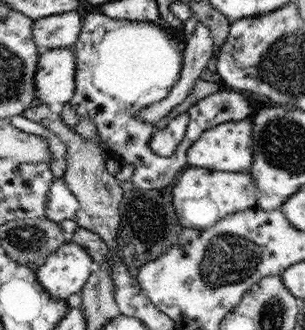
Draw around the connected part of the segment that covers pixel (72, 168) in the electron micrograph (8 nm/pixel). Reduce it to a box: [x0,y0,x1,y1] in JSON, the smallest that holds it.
[25,104,125,258]

